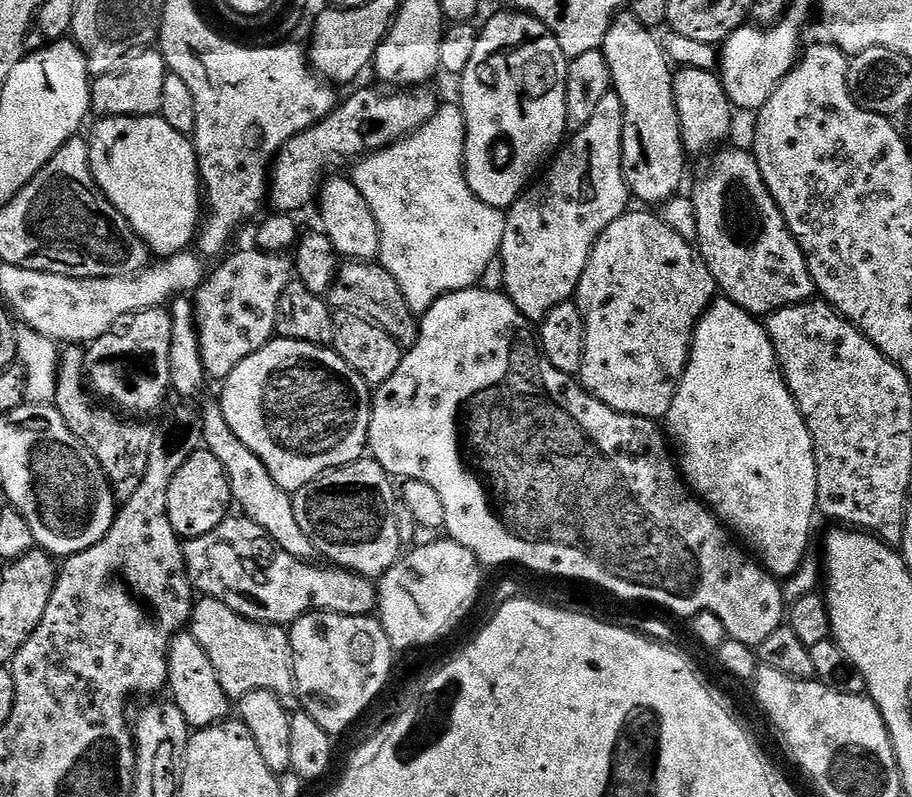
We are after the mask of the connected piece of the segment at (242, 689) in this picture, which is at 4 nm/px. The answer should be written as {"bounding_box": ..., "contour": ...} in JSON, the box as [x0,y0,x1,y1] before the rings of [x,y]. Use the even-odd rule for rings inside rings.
{"bounding_box":[190,598,296,698],"contour":[[[200,598],[192,605],[190,631],[194,638],[198,638],[198,646],[206,650],[206,658],[210,658],[218,674],[218,682],[222,682],[222,690],[226,690],[229,698],[239,698],[254,690],[273,692],[281,698],[288,698],[288,695],[296,692],[296,679],[292,673],[292,643],[288,641],[288,632],[281,625],[259,624],[257,620],[230,610],[230,606],[222,602]]]}

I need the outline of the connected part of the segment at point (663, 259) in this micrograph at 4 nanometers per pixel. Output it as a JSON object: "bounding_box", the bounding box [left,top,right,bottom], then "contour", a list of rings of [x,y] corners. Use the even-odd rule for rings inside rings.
{"bounding_box":[574,210,718,422],"contour":[[[629,210],[624,213],[623,216],[620,216],[614,222],[610,222],[610,226],[605,230],[603,234],[600,235],[600,241],[596,243],[595,246],[592,247],[592,253],[590,254],[590,258],[588,259],[588,265],[586,266],[586,270],[582,274],[582,278],[580,279],[580,284],[576,288],[576,294],[574,297],[574,303],[580,307],[580,313],[582,314],[582,318],[584,319],[584,325],[586,326],[586,354],[584,355],[584,365],[582,366],[582,370],[580,371],[580,375],[578,377],[581,384],[584,385],[584,388],[591,394],[594,398],[598,398],[603,404],[606,406],[610,406],[616,412],[621,412],[622,414],[626,414],[627,416],[641,416],[642,418],[646,418],[647,420],[654,420],[657,422],[663,421],[665,417],[668,415],[668,411],[670,410],[670,406],[674,402],[674,394],[678,390],[678,386],[680,385],[680,379],[684,376],[684,371],[686,370],[686,366],[688,365],[688,356],[692,353],[692,338],[696,334],[696,328],[700,324],[700,320],[704,317],[705,312],[708,311],[708,308],[712,304],[713,300],[717,299],[718,289],[716,286],[716,280],[710,274],[710,270],[706,266],[706,262],[699,254],[699,251],[685,237],[680,236],[674,230],[670,230],[670,226],[664,223],[663,220],[660,219],[659,215],[650,213],[648,210],[640,210],[644,212],[635,212],[635,210]]]}

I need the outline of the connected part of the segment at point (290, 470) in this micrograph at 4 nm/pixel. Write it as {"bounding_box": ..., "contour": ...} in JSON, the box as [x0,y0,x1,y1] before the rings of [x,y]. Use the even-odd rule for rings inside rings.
{"bounding_box":[218,339,374,494],"contour":[[[273,339],[250,354],[250,358],[238,362],[221,388],[224,389],[218,403],[226,422],[230,422],[230,430],[258,454],[262,466],[270,470],[270,478],[274,478],[282,490],[294,494],[325,472],[345,468],[365,455],[374,392],[331,346]]]}

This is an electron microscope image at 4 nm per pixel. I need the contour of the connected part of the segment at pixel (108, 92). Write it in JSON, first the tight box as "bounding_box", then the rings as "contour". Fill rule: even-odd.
{"bounding_box":[91,46,169,117],"contour":[[[149,46],[126,57],[114,70],[95,77],[92,85],[91,111],[97,117],[154,116],[162,106],[162,86],[169,75],[168,63],[155,47]],[[97,112],[97,113],[96,113]]]}

